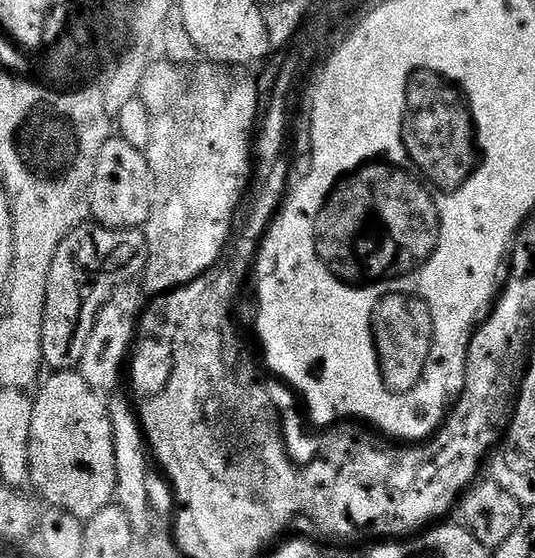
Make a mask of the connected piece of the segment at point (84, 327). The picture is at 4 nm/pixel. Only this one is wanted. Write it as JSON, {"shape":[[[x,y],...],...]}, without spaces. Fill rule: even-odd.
{"shape":[[[112,229],[112,235],[100,235],[98,241],[94,241],[94,251],[102,249],[110,251],[110,247],[116,249],[116,245],[110,243],[120,243],[118,247],[122,247],[122,251],[118,251],[116,255],[116,263],[110,267],[124,267],[120,273],[112,273],[110,268],[106,271],[106,279],[100,281],[98,289],[92,287],[88,289],[88,285],[82,285],[82,279],[76,277],[68,277],[68,271],[78,271],[76,269],[60,269],[56,265],[52,266],[50,271],[50,283],[46,287],[46,315],[44,316],[44,335],[42,337],[42,349],[44,355],[44,364],[52,371],[72,371],[79,366],[82,355],[86,355],[86,343],[90,343],[90,333],[94,331],[94,323],[98,319],[98,315],[102,311],[102,307],[110,299],[110,295],[122,283],[139,278],[144,272],[142,263],[148,262],[148,239],[143,232],[133,229]]]}

